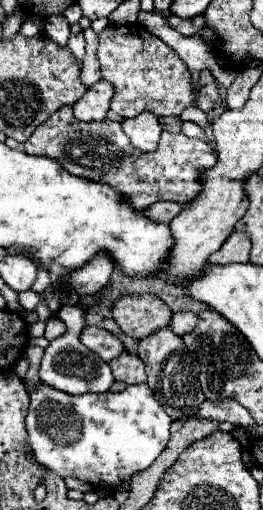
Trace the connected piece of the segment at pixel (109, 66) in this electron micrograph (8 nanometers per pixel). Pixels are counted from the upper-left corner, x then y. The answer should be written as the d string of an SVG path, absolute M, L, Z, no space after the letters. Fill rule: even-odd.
M108 24L100 34L98 60L102 64L102 78L114 86L112 110L122 118L134 118L140 112L152 112L156 116L180 116L182 110L194 102L200 102L204 112L218 106L218 90L214 76L208 70L200 72L200 96L192 92L190 71L182 64L180 56L166 46L158 36L144 34L142 26L116 26Z

